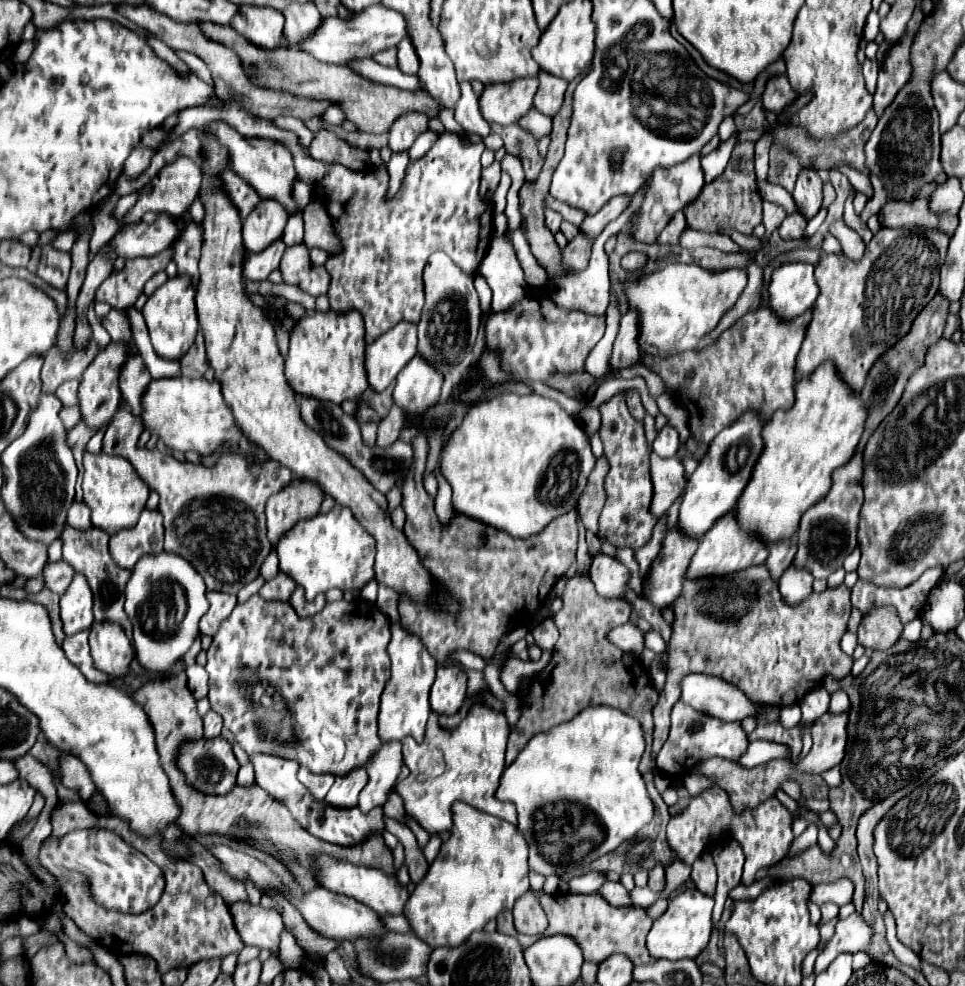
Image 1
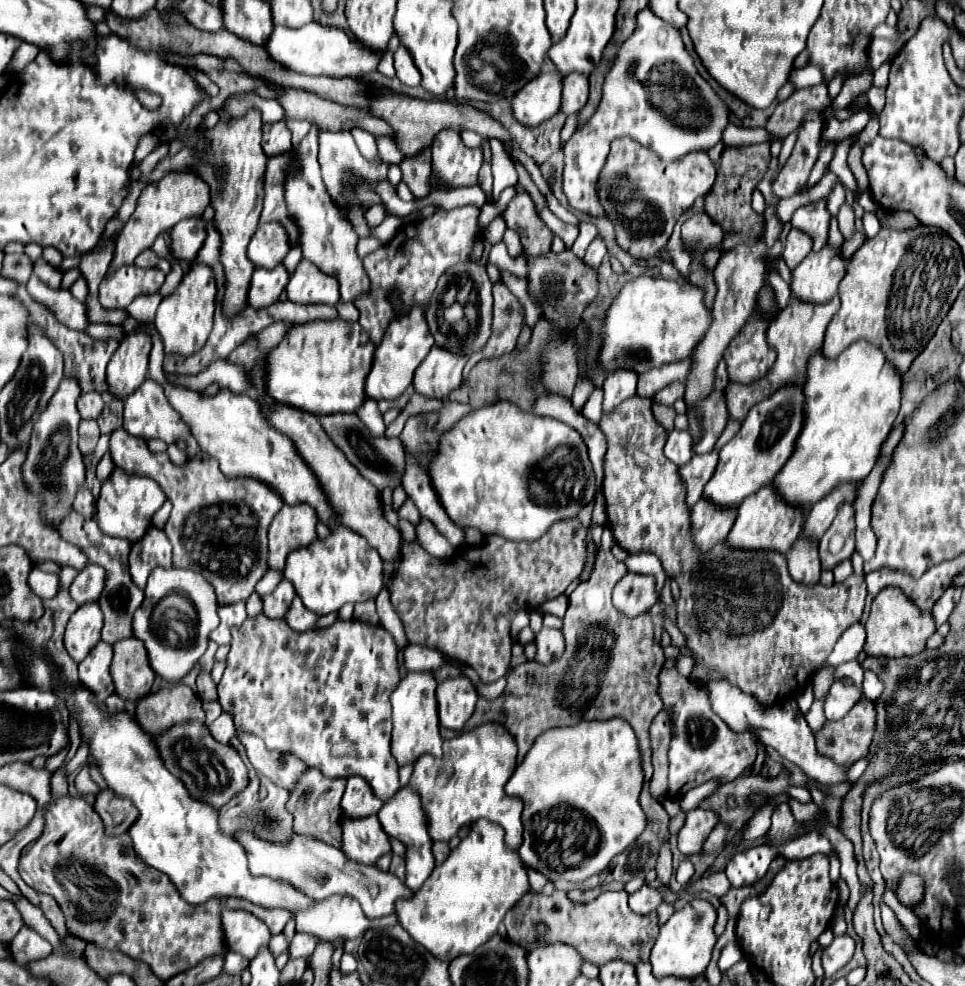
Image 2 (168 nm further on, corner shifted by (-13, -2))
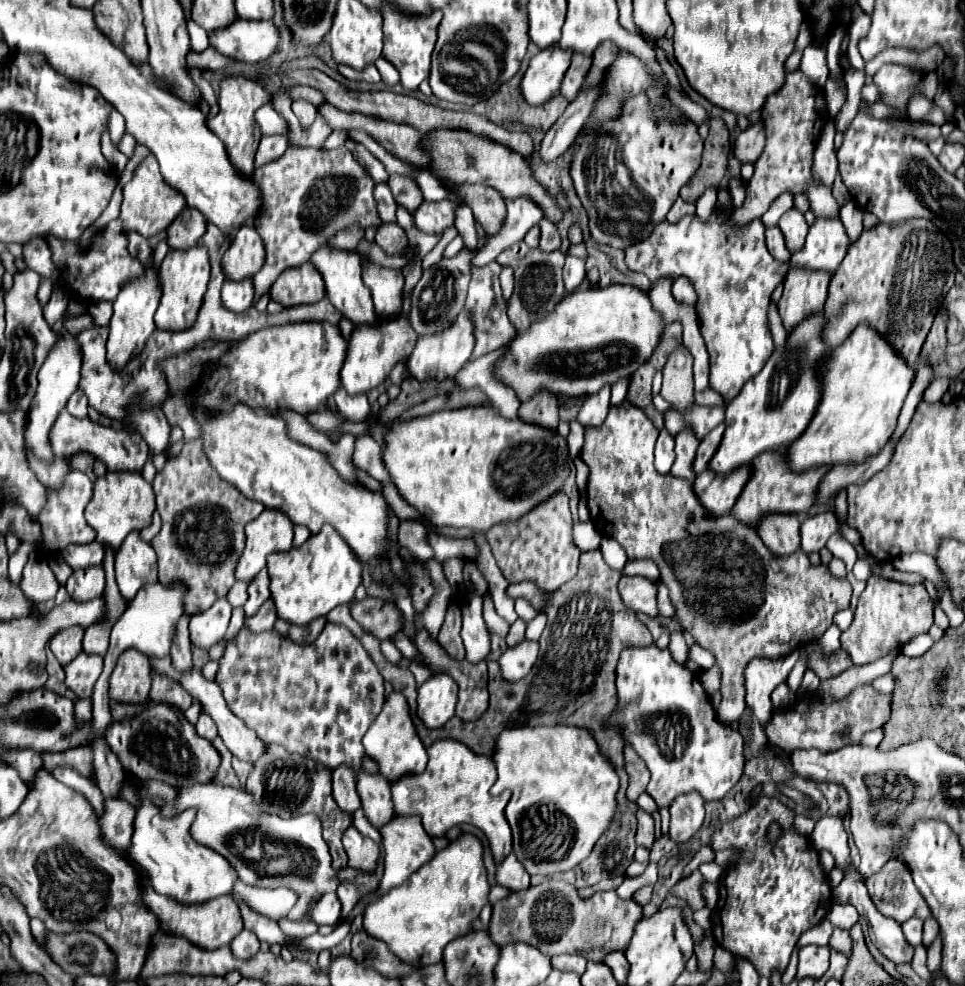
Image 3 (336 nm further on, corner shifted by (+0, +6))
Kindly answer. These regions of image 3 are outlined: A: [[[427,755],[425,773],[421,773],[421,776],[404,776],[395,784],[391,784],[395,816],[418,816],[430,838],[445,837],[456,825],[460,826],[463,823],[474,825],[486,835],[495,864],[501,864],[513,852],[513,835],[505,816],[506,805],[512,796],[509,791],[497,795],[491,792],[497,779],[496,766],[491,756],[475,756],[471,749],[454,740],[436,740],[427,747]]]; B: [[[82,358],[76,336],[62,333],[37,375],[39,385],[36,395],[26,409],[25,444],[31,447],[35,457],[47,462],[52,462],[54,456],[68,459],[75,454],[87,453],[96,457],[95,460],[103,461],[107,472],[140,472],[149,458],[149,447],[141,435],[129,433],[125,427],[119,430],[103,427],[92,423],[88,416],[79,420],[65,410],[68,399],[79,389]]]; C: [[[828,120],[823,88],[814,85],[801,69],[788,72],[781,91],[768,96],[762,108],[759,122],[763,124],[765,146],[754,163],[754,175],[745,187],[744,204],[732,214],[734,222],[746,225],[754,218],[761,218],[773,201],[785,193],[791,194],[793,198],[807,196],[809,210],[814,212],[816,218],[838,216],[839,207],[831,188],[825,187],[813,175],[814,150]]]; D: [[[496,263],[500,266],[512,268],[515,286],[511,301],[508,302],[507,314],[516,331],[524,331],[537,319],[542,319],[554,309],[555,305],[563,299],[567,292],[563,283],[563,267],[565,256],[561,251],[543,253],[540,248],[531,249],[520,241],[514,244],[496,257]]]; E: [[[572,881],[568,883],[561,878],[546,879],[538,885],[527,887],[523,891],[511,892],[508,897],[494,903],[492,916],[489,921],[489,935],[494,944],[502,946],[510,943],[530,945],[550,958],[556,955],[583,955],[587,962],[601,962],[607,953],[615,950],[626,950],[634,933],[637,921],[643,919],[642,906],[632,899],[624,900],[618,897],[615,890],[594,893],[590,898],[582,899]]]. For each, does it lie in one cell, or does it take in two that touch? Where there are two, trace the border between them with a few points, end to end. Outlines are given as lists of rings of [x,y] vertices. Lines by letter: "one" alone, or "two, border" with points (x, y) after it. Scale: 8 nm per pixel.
A: one
B: two, border (64, 410), (57, 415), (47, 437), (50, 450), (55, 455)
C: one
D: one
E: one

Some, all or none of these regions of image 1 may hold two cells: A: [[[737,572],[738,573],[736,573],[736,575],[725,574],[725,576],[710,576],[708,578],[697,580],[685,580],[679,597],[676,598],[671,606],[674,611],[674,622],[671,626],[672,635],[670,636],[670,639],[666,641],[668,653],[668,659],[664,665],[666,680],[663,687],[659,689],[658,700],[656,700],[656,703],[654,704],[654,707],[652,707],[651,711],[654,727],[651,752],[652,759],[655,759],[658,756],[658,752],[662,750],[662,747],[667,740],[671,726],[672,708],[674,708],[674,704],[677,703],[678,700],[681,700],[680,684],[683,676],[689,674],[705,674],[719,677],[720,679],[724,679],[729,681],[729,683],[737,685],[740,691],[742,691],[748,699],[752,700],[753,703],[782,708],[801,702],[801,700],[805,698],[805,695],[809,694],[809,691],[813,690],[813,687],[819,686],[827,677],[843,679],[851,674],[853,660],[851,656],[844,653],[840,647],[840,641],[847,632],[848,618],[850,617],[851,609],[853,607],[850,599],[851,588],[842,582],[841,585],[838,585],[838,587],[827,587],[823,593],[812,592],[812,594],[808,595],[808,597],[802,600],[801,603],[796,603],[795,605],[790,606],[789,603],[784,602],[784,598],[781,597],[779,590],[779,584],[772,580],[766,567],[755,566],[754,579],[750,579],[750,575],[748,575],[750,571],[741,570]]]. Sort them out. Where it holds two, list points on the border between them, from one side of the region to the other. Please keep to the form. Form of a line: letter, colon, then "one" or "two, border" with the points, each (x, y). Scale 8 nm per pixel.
A: one

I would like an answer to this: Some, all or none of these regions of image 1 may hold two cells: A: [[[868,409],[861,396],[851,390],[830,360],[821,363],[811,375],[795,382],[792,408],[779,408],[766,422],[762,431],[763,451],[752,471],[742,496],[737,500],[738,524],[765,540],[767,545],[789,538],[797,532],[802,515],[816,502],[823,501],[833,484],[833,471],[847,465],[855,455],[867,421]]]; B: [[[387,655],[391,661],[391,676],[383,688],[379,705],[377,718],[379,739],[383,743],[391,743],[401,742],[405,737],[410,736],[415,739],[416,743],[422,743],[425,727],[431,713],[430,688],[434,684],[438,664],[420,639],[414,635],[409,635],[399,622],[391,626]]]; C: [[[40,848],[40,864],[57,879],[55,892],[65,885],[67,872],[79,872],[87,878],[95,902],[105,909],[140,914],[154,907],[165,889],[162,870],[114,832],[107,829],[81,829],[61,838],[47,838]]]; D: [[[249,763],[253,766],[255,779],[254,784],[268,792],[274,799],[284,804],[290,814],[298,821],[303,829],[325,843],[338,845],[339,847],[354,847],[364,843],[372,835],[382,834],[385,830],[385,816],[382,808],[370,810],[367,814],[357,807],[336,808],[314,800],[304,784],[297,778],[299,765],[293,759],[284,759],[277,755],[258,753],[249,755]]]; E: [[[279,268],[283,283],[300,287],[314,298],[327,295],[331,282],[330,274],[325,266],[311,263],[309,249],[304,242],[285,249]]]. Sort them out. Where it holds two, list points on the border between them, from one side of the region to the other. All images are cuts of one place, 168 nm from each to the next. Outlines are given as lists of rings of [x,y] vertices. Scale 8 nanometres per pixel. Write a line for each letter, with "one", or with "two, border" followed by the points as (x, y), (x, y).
A: one
B: one
C: one
D: one
E: one

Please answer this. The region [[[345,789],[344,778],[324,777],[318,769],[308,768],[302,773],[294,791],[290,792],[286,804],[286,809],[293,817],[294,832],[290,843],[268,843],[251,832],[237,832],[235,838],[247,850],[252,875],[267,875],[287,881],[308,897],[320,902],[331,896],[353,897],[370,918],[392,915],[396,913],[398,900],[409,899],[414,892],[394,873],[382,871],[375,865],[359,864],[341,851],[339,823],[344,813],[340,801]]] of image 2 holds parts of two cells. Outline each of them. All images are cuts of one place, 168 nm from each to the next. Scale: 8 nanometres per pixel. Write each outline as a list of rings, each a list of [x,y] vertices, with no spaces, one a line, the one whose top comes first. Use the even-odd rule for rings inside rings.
[[[308,768],[302,773],[294,791],[290,792],[287,808],[293,817],[293,829],[297,834],[310,835],[322,843],[340,848],[340,818],[344,813],[340,801],[346,789],[344,778],[324,777],[318,769]]]
[[[237,832],[235,838],[247,850],[252,875],[267,875],[287,881],[308,897],[320,902],[331,896],[353,897],[370,918],[396,913],[398,900],[409,899],[414,894],[413,890],[394,873],[382,871],[375,865],[359,864],[349,859],[341,848],[322,843],[310,835],[293,832],[287,845],[268,843],[255,837],[251,832]]]

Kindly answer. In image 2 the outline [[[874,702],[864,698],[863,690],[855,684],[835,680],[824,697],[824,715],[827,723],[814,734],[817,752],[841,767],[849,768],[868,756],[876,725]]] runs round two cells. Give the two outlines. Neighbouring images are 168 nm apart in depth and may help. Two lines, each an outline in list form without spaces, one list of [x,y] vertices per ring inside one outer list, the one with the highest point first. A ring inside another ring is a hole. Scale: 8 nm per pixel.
[[[835,680],[824,697],[824,715],[828,721],[839,721],[847,716],[849,710],[864,698],[863,690],[855,684]]]
[[[861,698],[843,719],[839,719],[839,721],[827,720],[825,726],[814,734],[817,752],[845,768],[866,758],[874,735],[874,725],[876,725],[875,712],[874,702],[867,698]]]

